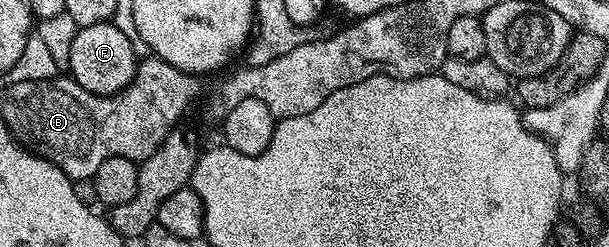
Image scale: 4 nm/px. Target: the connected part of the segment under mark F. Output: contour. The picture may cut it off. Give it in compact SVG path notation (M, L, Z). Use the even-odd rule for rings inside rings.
M109 21L81 27L77 30L76 36L70 44L67 68L70 72L70 78L78 85L82 85L82 89L95 95L117 95L123 87L130 85L136 72L137 44L131 34L128 36L122 28L115 27L114 24L115 22Z

